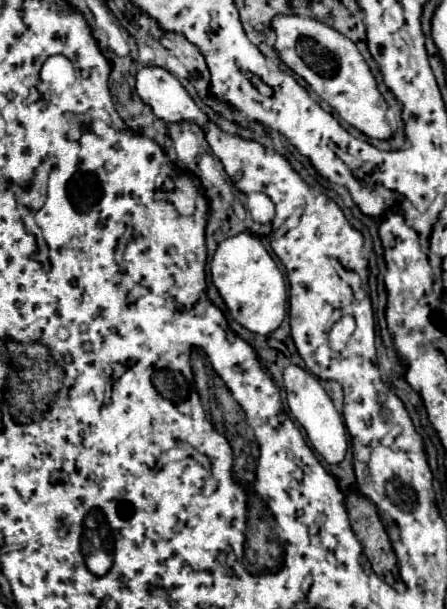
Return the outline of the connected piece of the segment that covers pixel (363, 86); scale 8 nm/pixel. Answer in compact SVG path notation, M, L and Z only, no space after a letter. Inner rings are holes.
M275 16L271 22L275 30L275 50L281 60L299 74L345 122L355 126L369 138L389 140L393 138L393 128L385 120L387 102L377 90L377 82L359 54L357 46L335 28L327 26L309 16ZM299 46L299 52L297 52Z

